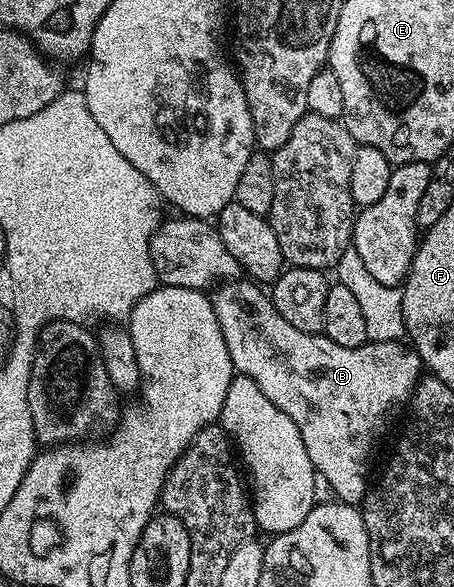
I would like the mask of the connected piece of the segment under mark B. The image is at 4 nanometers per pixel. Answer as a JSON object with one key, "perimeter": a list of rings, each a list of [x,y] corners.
{"perimeter":[[[250,279],[225,281],[216,289],[219,290],[213,293],[213,304],[217,323],[221,323],[221,335],[225,335],[225,347],[229,347],[236,374],[253,379],[261,392],[297,423],[316,473],[329,479],[329,487],[342,504],[358,506],[367,496],[367,460],[375,449],[375,440],[386,427],[387,416],[410,402],[411,392],[420,379],[418,353],[403,341],[368,341],[361,347],[341,347],[341,343],[333,343],[322,333],[297,331],[293,323],[281,319],[270,296]]]}

